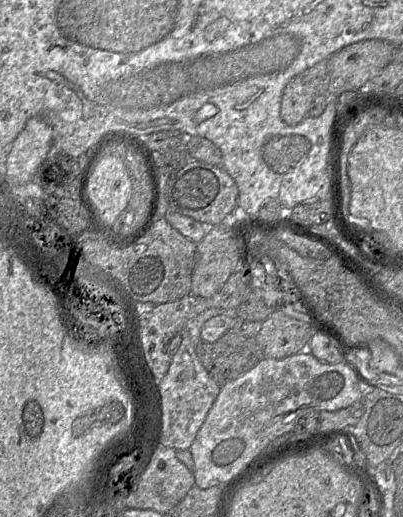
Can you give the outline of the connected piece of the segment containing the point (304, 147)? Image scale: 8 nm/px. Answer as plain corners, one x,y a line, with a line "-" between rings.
300,135
274,136
262,147
262,157
275,173
284,175
293,169
310,150
310,142

